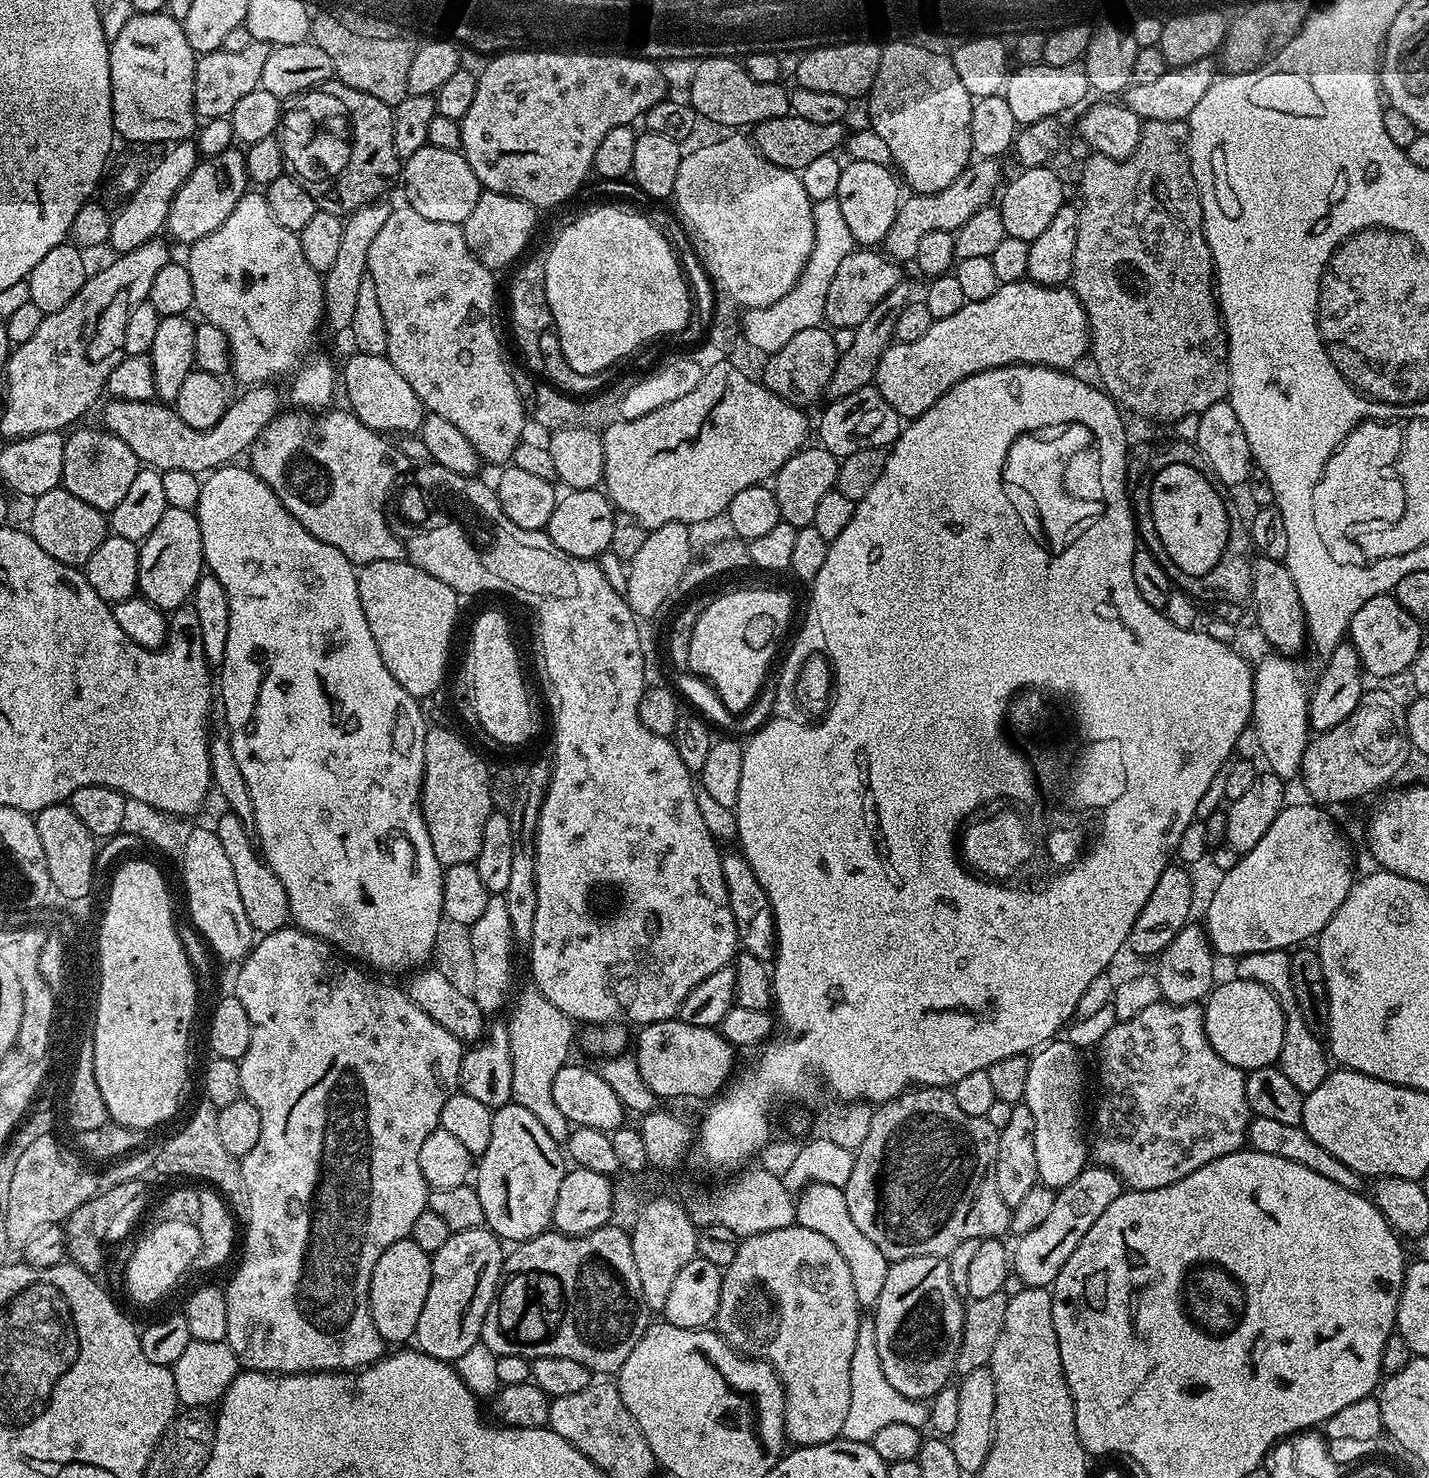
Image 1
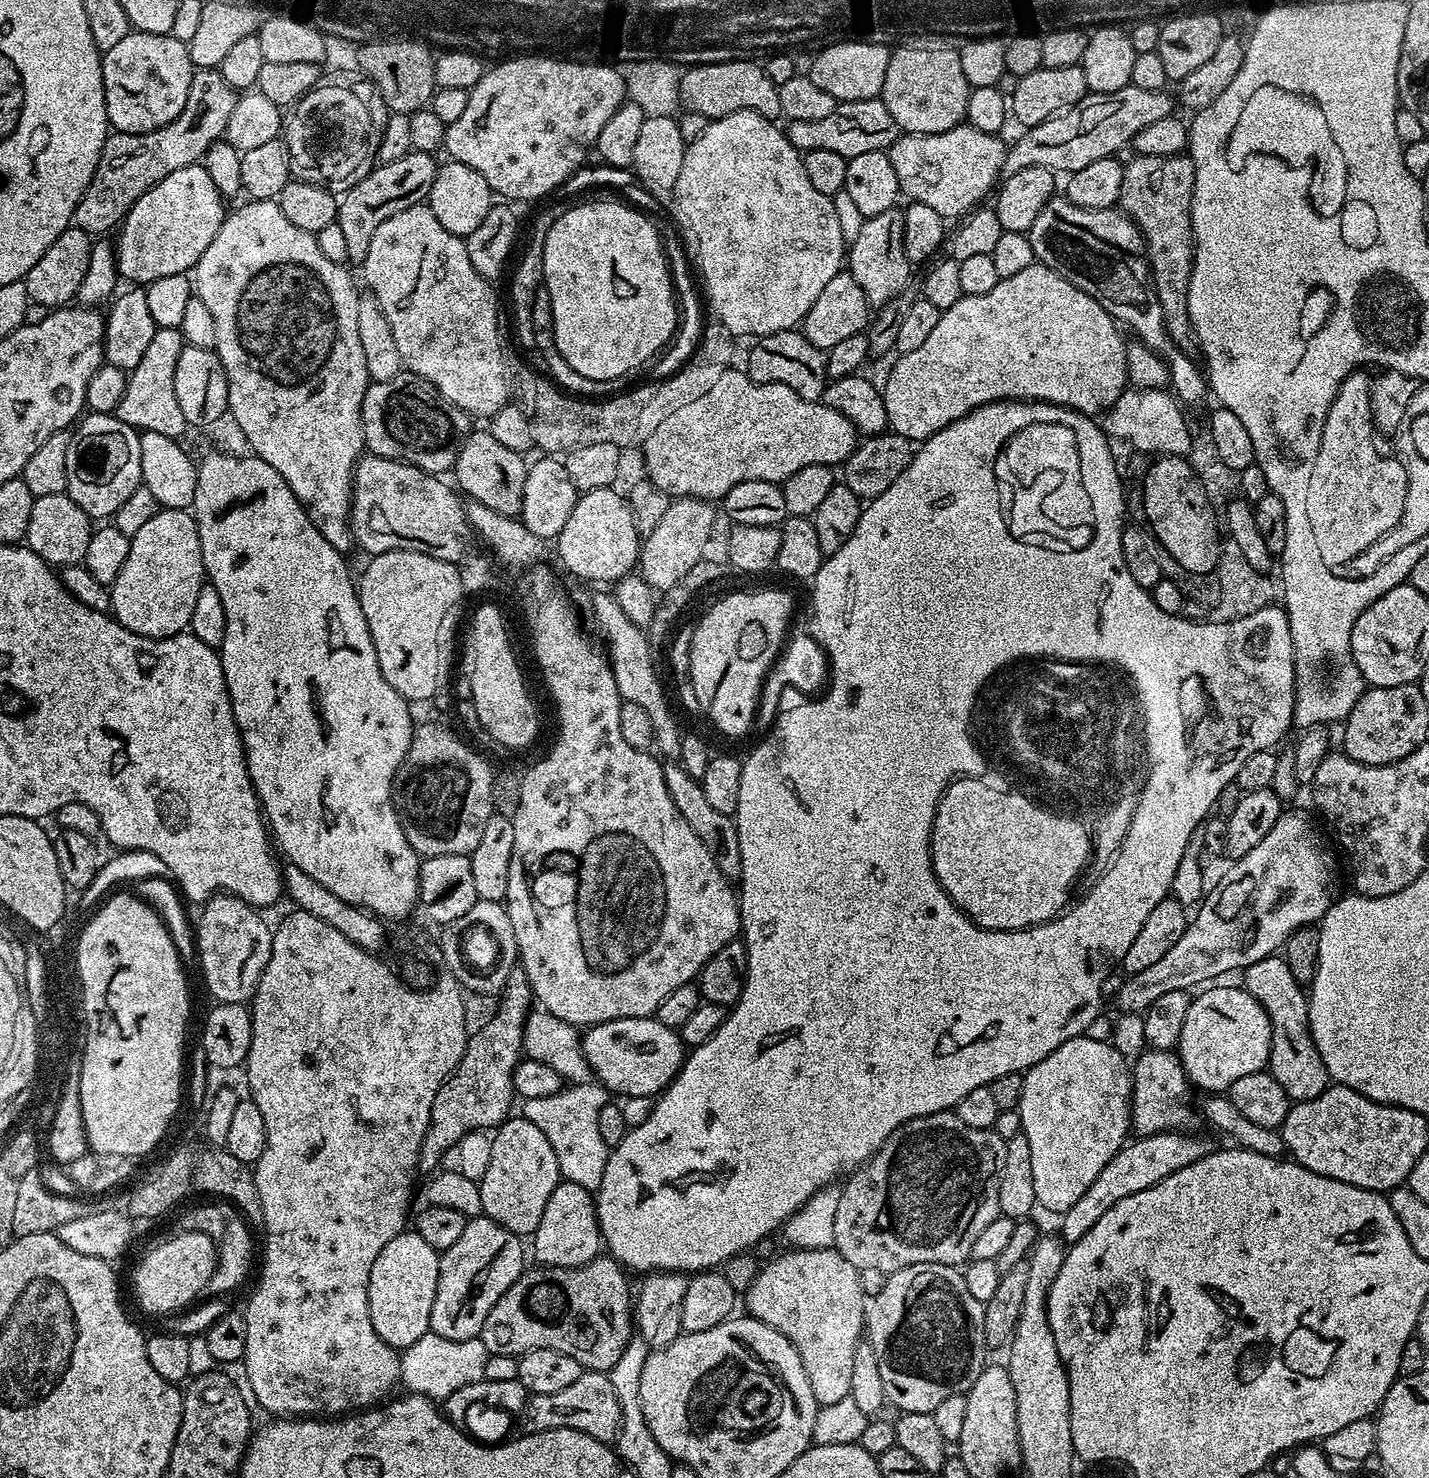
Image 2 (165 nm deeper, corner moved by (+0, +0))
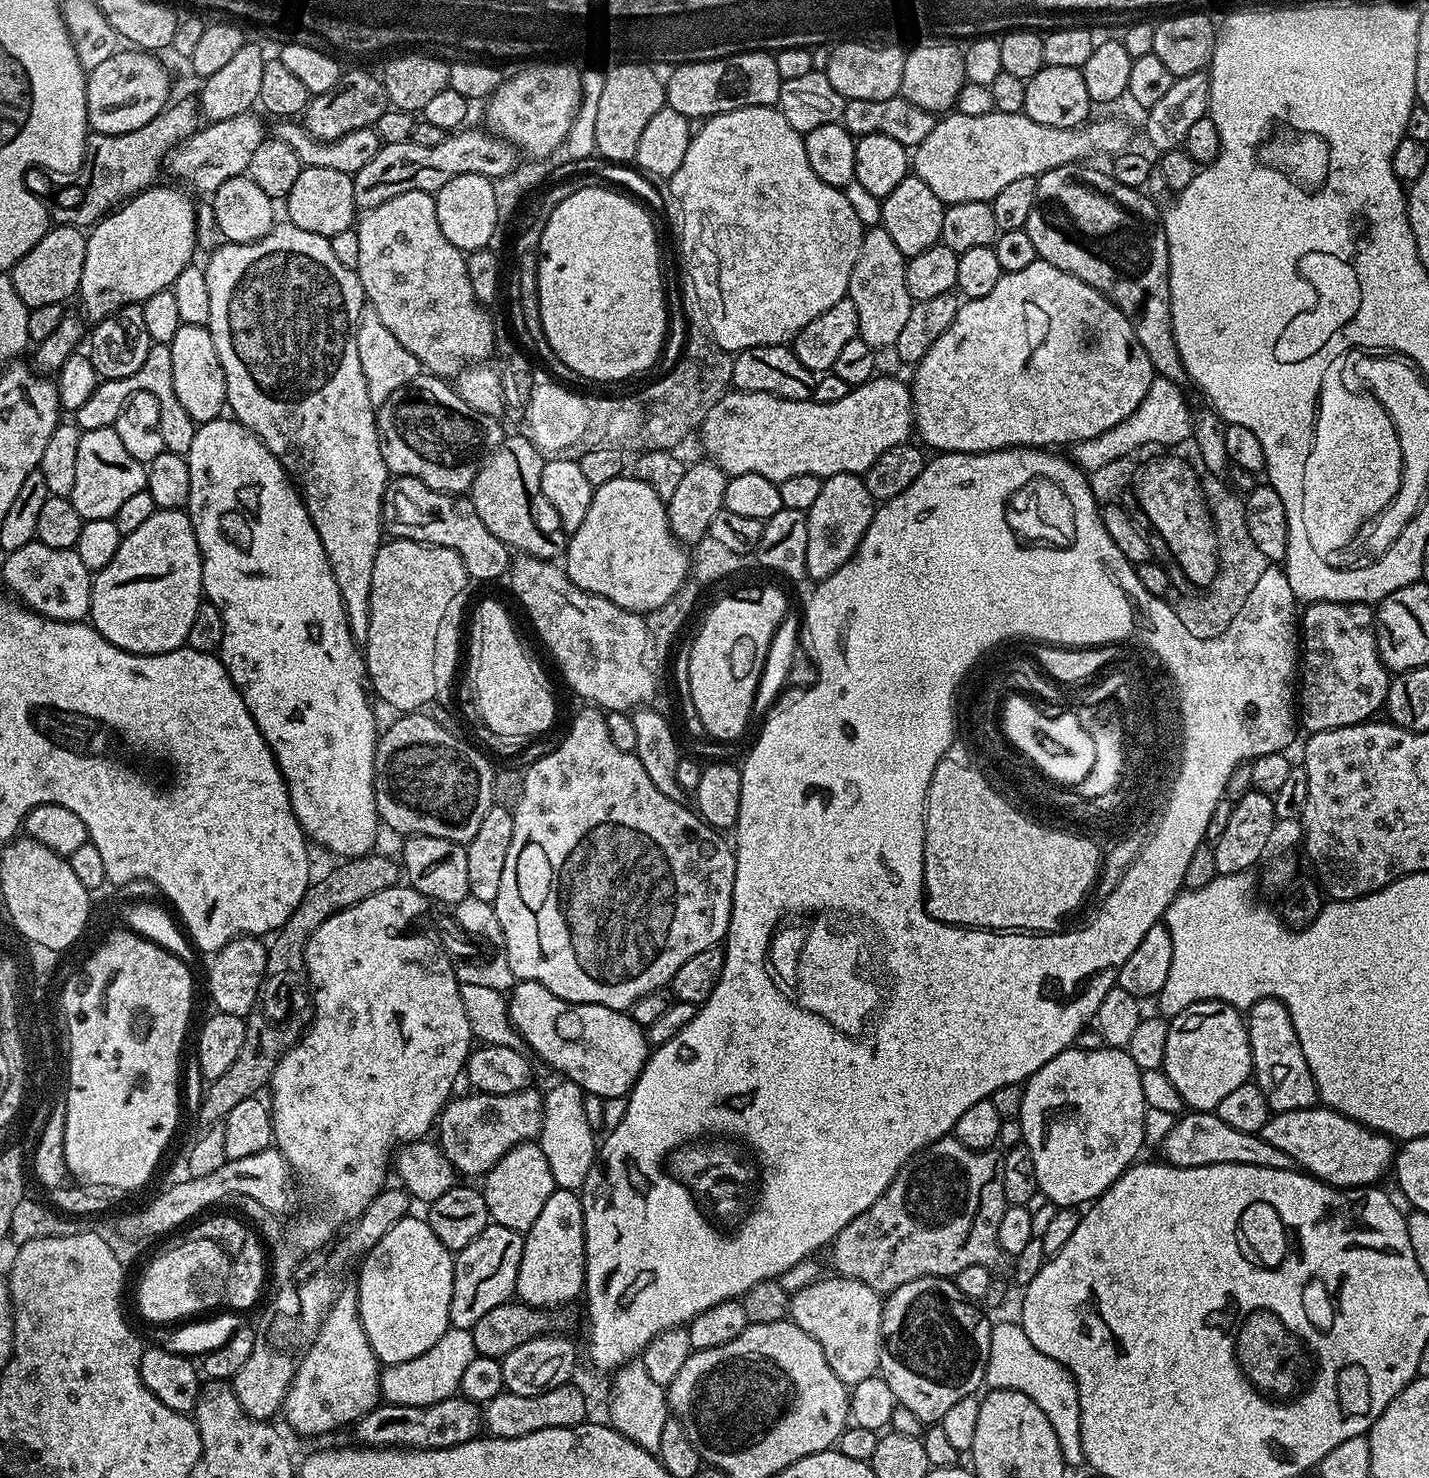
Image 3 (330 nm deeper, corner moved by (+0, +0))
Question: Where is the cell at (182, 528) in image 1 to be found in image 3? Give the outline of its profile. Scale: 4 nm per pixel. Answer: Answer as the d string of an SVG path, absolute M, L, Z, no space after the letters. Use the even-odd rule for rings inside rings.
M162 508L150 514L150 519L138 526L134 534L123 537L118 554L106 562L102 571L93 575L90 623L102 638L106 638L106 642L114 642L114 646L122 650L143 656L166 654L175 648L185 647L203 596L202 558L192 519L187 511L179 508Z

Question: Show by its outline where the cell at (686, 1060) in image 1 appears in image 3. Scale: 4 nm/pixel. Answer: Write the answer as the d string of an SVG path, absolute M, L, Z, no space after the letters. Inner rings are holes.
M529 980L513 984L507 1002L509 1018L523 1043L532 1047L554 1071L561 1072L561 1077L576 1083L584 1093L600 1095L605 1101L627 1096L638 1082L650 1055L650 1045L645 1029L634 1022L627 1011L610 1010L597 1004L571 1004L558 998L558 994L550 994L546 986Z

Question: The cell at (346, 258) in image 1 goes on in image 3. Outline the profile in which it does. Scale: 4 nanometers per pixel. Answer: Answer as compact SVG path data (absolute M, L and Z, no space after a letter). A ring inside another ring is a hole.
M470 128L445 135L434 146L422 146L415 142L384 144L378 154L374 154L374 158L370 158L370 162L352 176L357 209L382 206L382 202L390 202L390 198L398 198L398 194L406 194L410 190L435 194L439 188L446 186L446 182L450 182L450 178L458 178L458 174L482 174L495 178L510 175L516 170L517 149L501 136Z

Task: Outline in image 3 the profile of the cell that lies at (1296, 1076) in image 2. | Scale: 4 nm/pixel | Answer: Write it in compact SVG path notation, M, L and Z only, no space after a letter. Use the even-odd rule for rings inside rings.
M1264 996L1258 1002L1254 1002L1252 1008L1247 1009L1246 1023L1254 1082L1263 1090L1269 1109L1278 1113L1313 1107L1318 1100L1314 1074L1310 1074L1310 1066L1306 1066L1302 1042L1298 1042L1294 1022L1290 1022L1290 1014L1284 1003L1272 996Z

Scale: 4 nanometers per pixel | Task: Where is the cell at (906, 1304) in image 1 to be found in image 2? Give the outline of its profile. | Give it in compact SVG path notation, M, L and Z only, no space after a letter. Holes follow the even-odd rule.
M951 1264L906 1266L885 1280L864 1305L864 1327L878 1358L887 1403L900 1412L932 1413L945 1398L965 1395L982 1374L990 1355L984 1333L984 1304L970 1295L963 1271Z

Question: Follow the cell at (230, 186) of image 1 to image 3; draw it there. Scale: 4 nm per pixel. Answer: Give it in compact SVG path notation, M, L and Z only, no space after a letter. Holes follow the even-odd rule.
M156 184L109 212L87 238L78 301L84 307L83 315L95 322L126 306L140 304L150 294L171 289L174 278L195 257L196 208L186 193Z

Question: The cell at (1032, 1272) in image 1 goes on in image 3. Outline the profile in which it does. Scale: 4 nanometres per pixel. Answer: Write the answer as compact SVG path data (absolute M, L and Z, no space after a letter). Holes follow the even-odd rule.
M1188 1110L1175 1121L1170 1134L1158 1145L1164 1151L1163 1163L1189 1168L1190 1166L1210 1166L1211 1164L1241 1164L1242 1166L1266 1166L1270 1170L1293 1170L1297 1167L1294 1158L1286 1150L1270 1146L1255 1132L1242 1134L1222 1122L1215 1112Z

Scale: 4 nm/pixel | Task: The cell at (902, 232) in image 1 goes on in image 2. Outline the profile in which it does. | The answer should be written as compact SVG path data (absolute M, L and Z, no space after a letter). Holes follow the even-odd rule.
M899 207L882 210L882 214L874 214L865 219L862 230L858 230L858 238L850 241L846 248L846 268L851 272L854 282L862 286L862 294L866 294L869 305L879 310L885 304L905 295L908 276L904 272L896 272L896 263L902 260L902 212Z

